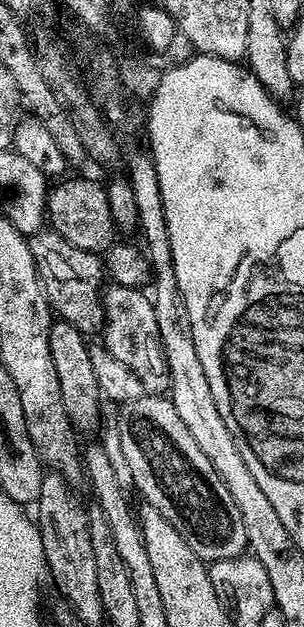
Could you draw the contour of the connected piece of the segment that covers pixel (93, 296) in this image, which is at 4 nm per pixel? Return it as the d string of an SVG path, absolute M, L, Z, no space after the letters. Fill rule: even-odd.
M52 229L38 231L29 239L29 248L33 251L33 260L37 262L37 274L41 276L50 308L77 331L100 332L105 326L103 284L107 279L102 256L71 245L71 241Z

